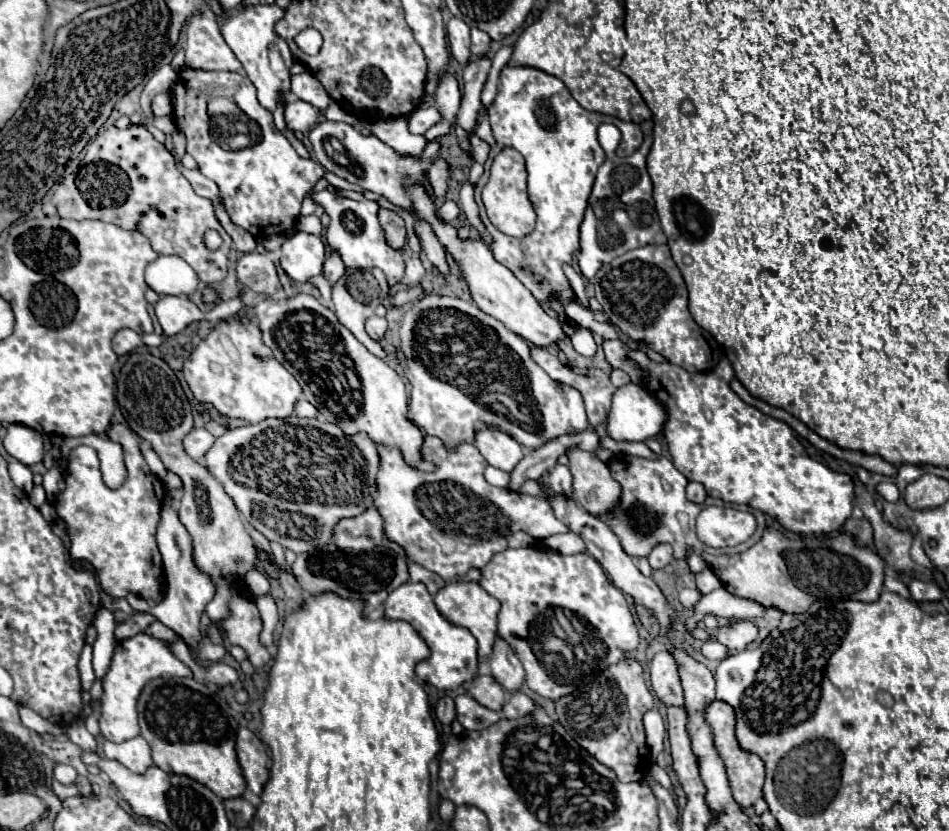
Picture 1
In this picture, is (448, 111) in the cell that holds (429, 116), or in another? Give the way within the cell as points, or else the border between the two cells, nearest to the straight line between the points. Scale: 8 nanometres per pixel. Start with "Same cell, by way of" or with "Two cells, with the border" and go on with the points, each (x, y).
Two cells, with the border (424, 135), (431, 126), (441, 121), (439, 110), (434, 105)

